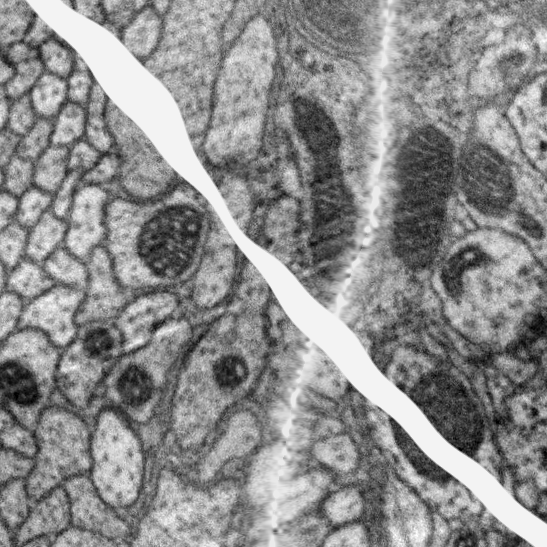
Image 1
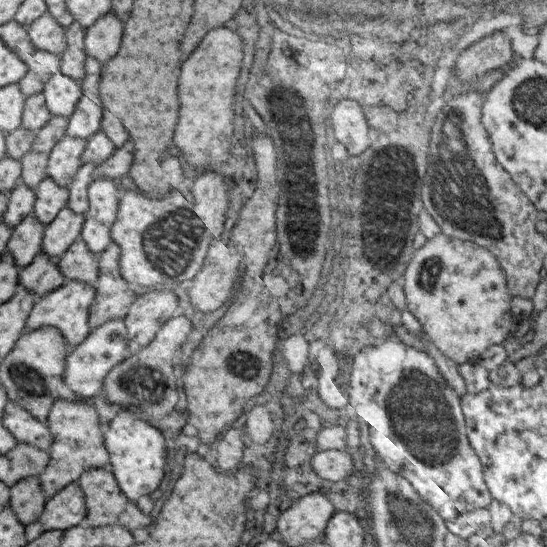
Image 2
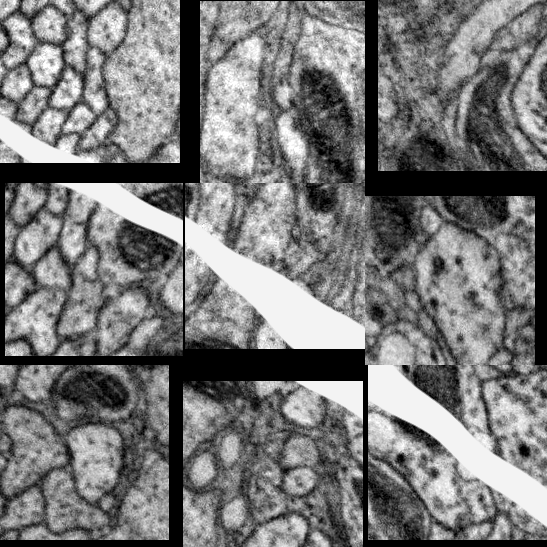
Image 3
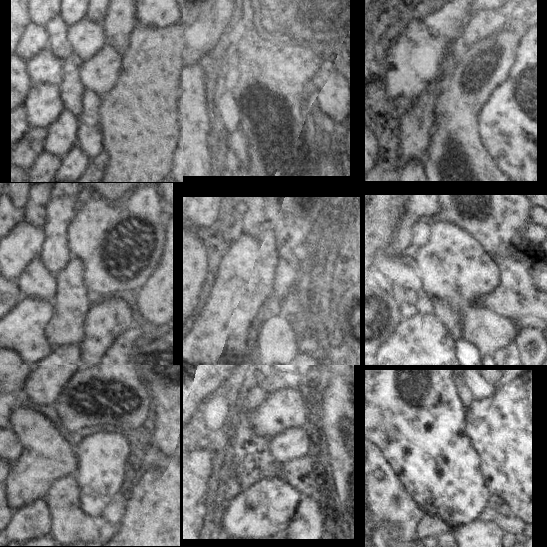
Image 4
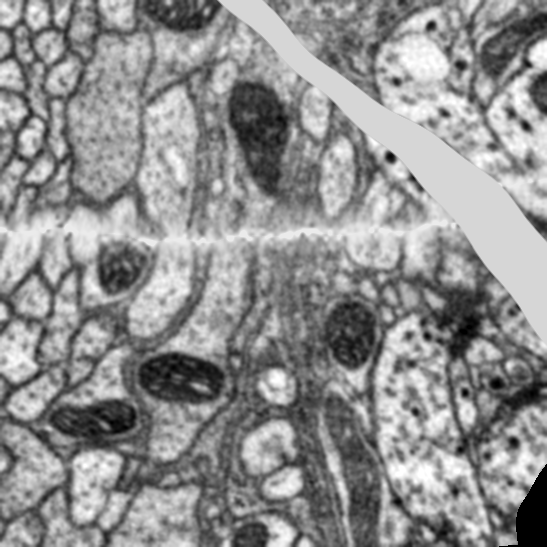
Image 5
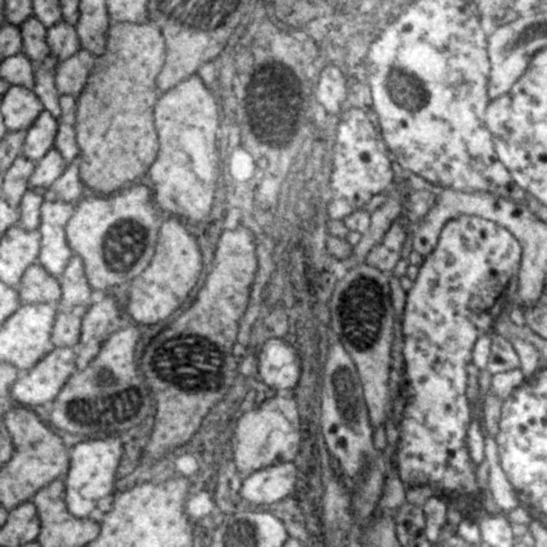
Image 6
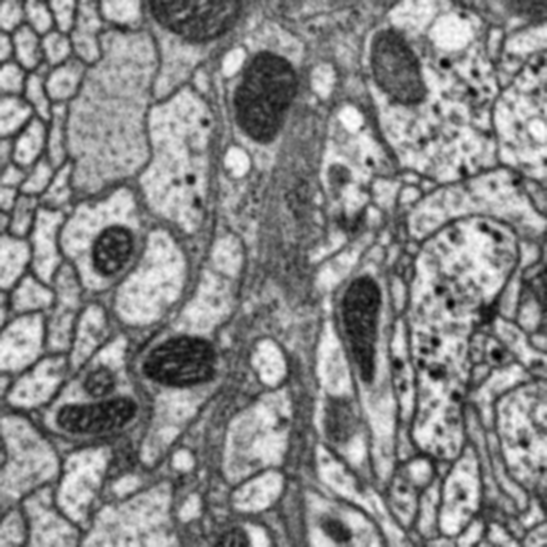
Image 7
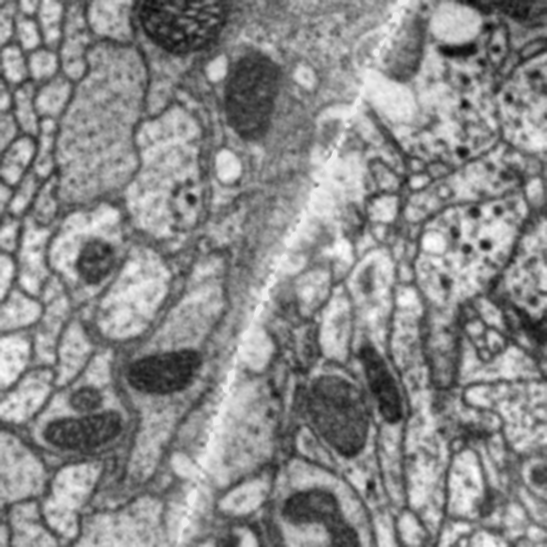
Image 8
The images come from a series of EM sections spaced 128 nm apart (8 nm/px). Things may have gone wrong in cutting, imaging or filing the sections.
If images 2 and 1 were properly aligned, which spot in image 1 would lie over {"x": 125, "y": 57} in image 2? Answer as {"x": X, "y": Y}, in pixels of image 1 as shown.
{"x": 154, "y": 58}

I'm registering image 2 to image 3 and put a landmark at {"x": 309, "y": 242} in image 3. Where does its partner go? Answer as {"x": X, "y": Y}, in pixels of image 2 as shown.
{"x": 284, "y": 267}

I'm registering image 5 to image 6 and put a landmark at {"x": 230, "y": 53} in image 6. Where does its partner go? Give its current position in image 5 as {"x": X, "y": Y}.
{"x": 208, "y": 65}

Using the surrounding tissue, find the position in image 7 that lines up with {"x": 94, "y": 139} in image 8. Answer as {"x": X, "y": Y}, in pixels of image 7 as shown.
{"x": 97, "y": 130}

